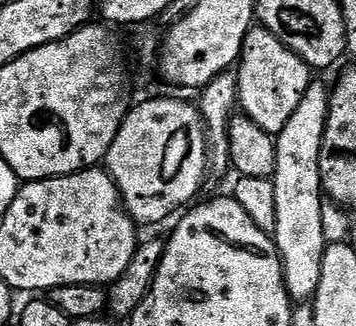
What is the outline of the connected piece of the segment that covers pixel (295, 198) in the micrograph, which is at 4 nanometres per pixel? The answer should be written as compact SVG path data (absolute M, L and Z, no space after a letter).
M318 79L311 80L304 98L290 115L284 129L275 136L276 229L272 238L281 257L282 275L291 300L311 300L319 287L322 257L326 249L323 231L322 205L324 192L320 177L320 149L323 148L324 129L330 112L330 89Z

